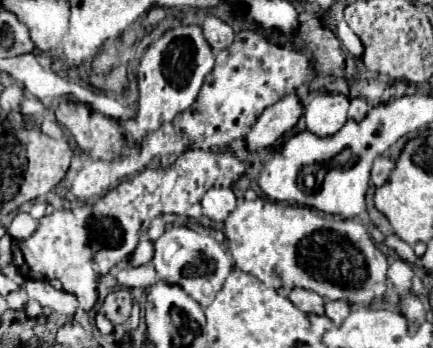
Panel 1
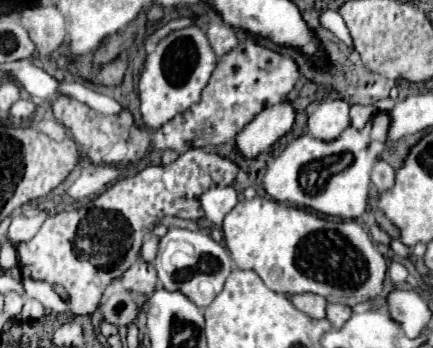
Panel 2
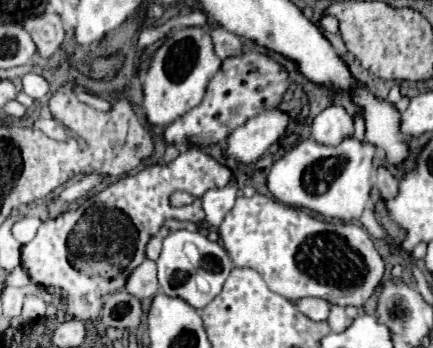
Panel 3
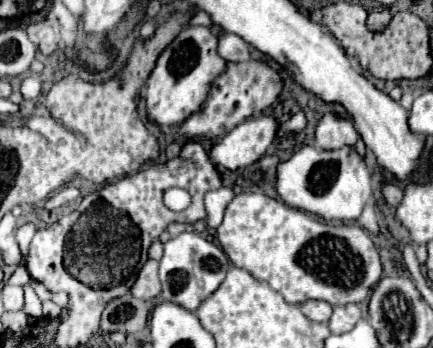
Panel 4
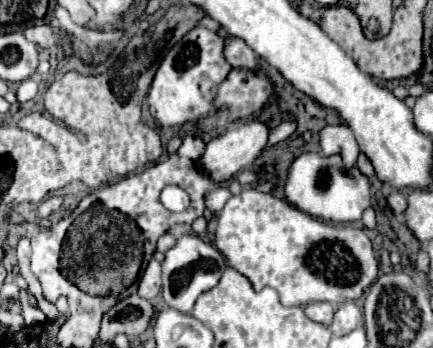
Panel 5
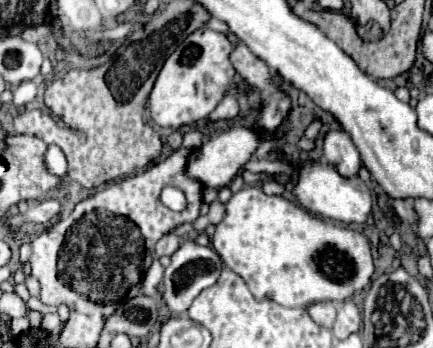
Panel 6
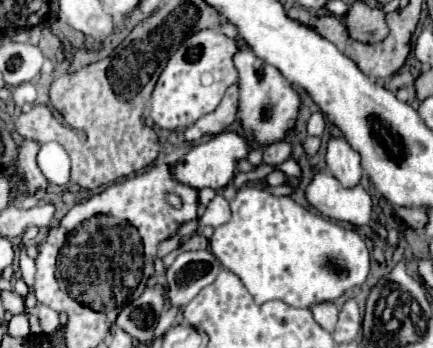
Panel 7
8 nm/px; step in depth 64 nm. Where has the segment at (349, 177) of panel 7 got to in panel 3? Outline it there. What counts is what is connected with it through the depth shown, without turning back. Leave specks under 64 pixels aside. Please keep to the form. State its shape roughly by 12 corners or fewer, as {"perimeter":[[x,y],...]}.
{"perimeter":[[338,104],[312,120],[312,138],[336,146],[354,134],[352,116]]}

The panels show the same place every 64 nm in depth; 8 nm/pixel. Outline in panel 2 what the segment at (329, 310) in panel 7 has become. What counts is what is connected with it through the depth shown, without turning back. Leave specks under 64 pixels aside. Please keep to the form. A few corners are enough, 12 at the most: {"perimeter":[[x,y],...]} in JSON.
{"perimeter":[[296,294],[292,304],[310,318],[326,316],[326,300],[316,294]]}

